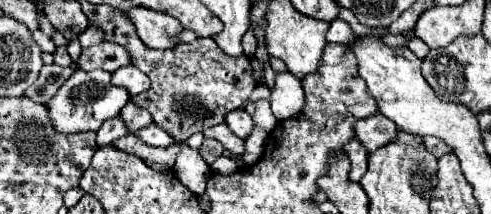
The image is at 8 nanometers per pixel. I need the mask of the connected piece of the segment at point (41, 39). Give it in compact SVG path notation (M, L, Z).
M34 30L34 32L32 32L32 40L40 46L42 52L54 52L54 50L56 50L54 42L52 42L52 40L42 32L42 30Z

